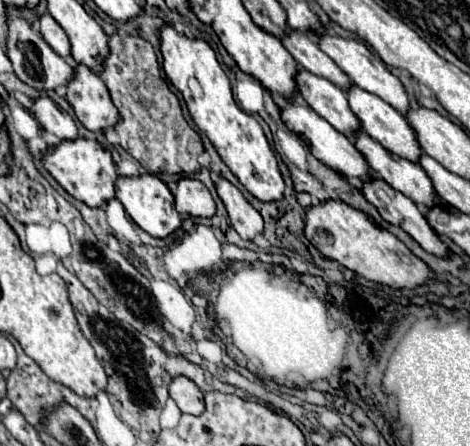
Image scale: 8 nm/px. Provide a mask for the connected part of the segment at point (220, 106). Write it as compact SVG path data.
M164 26L162 34L162 56L164 72L170 82L182 92L190 116L200 130L206 132L210 142L216 146L220 158L242 182L242 186L262 202L276 202L284 194L284 178L278 168L278 160L262 132L262 126L244 110L240 110L232 98L230 80L220 68L214 50L204 40L180 36L172 26Z

